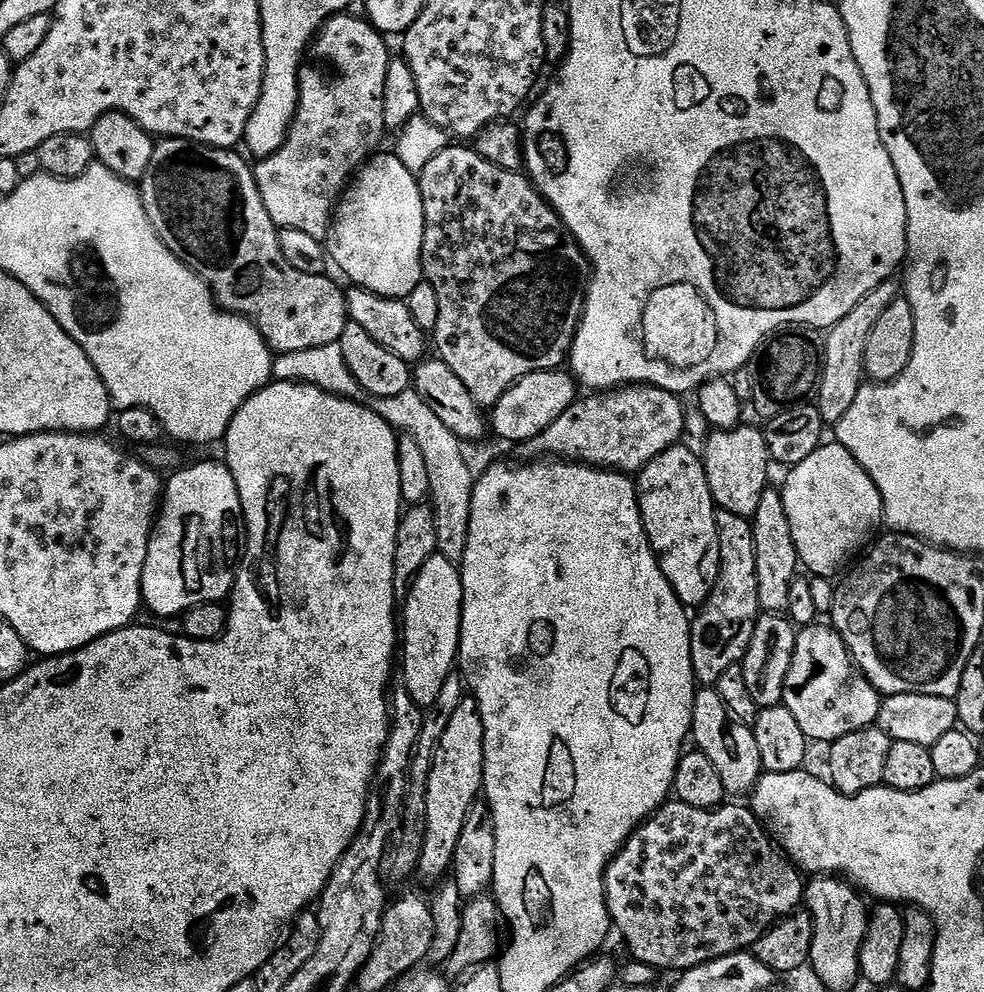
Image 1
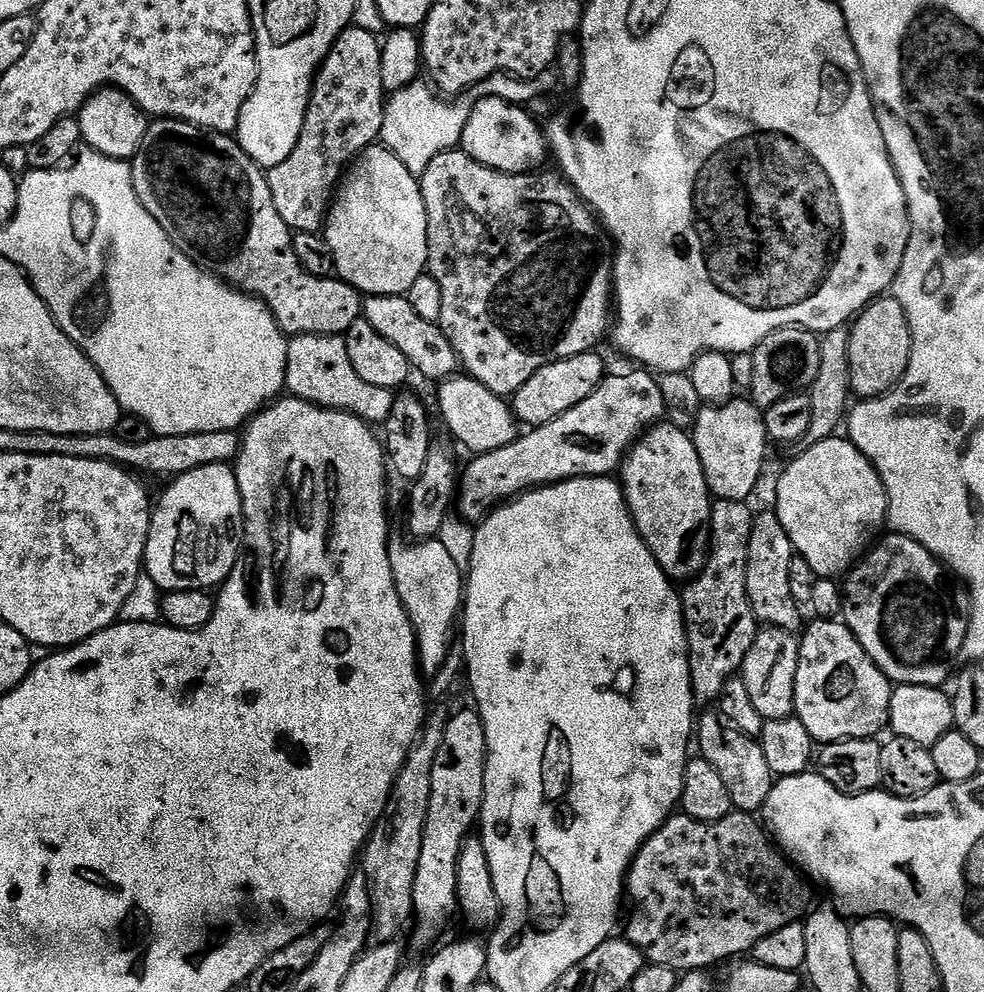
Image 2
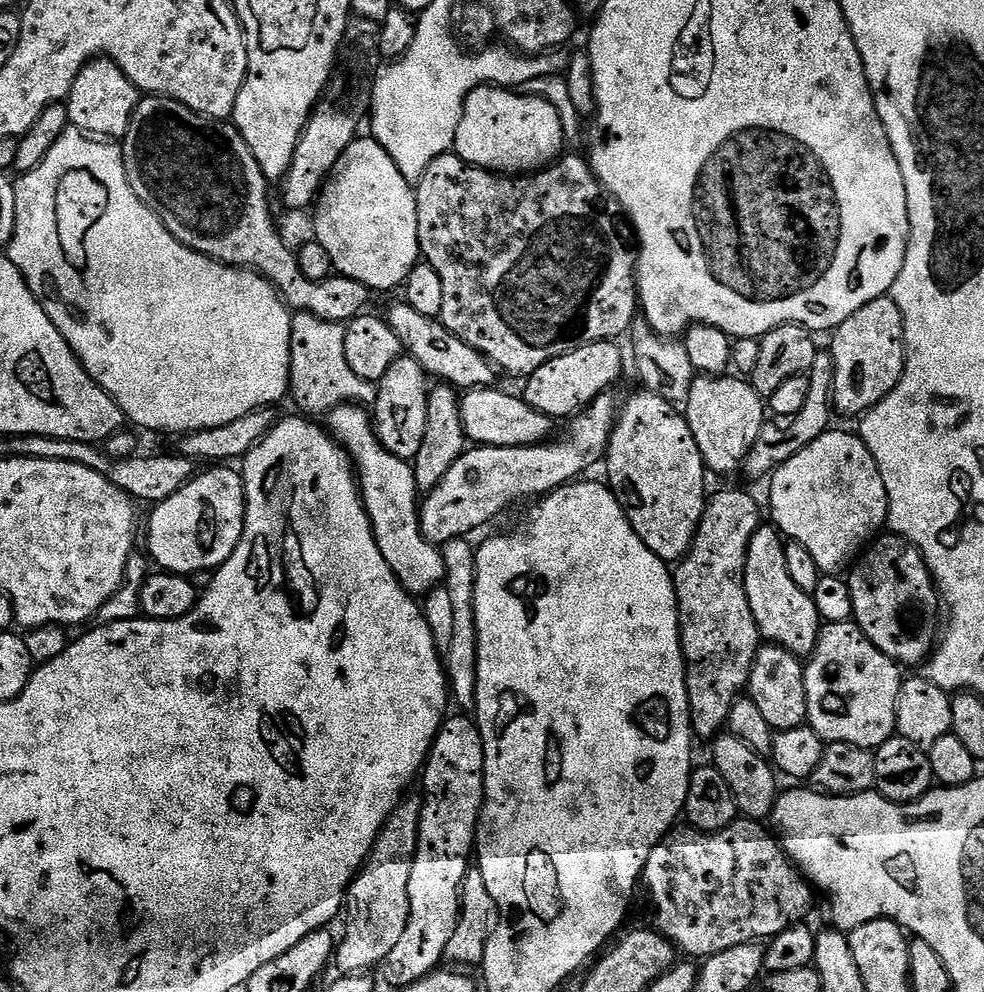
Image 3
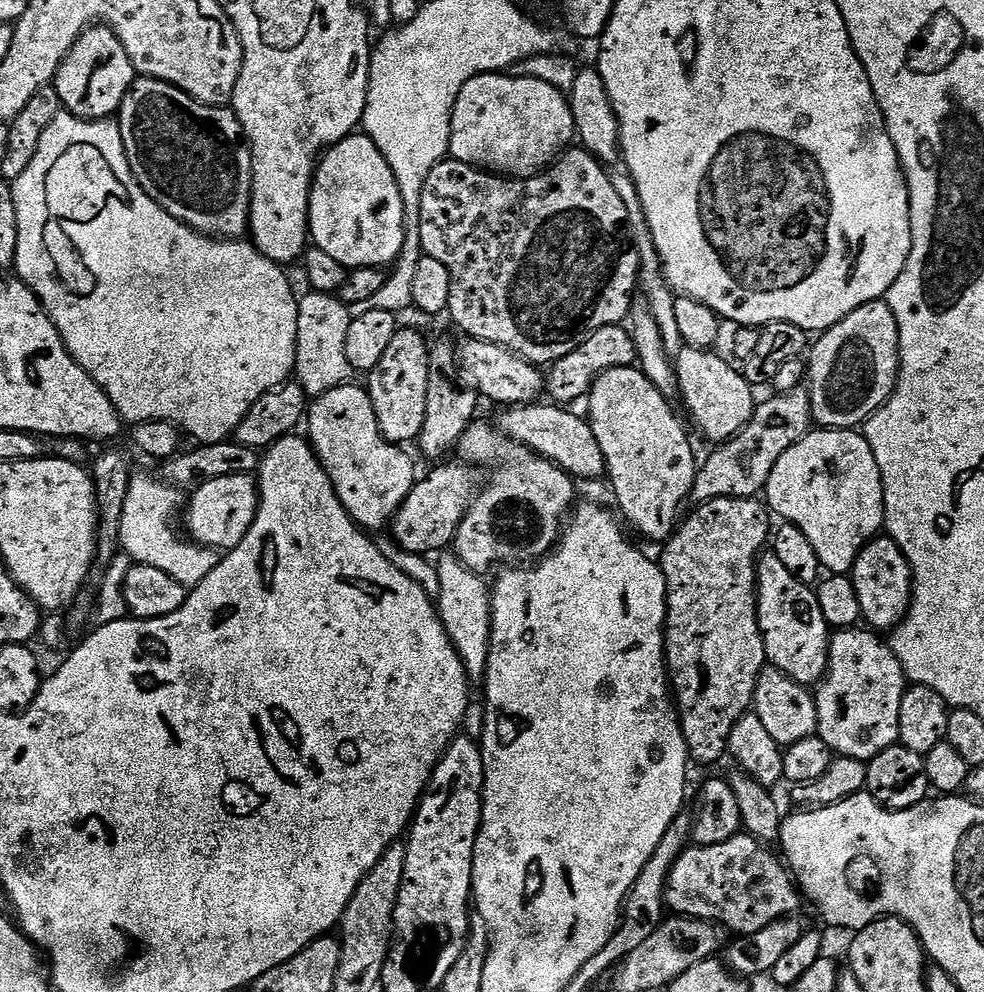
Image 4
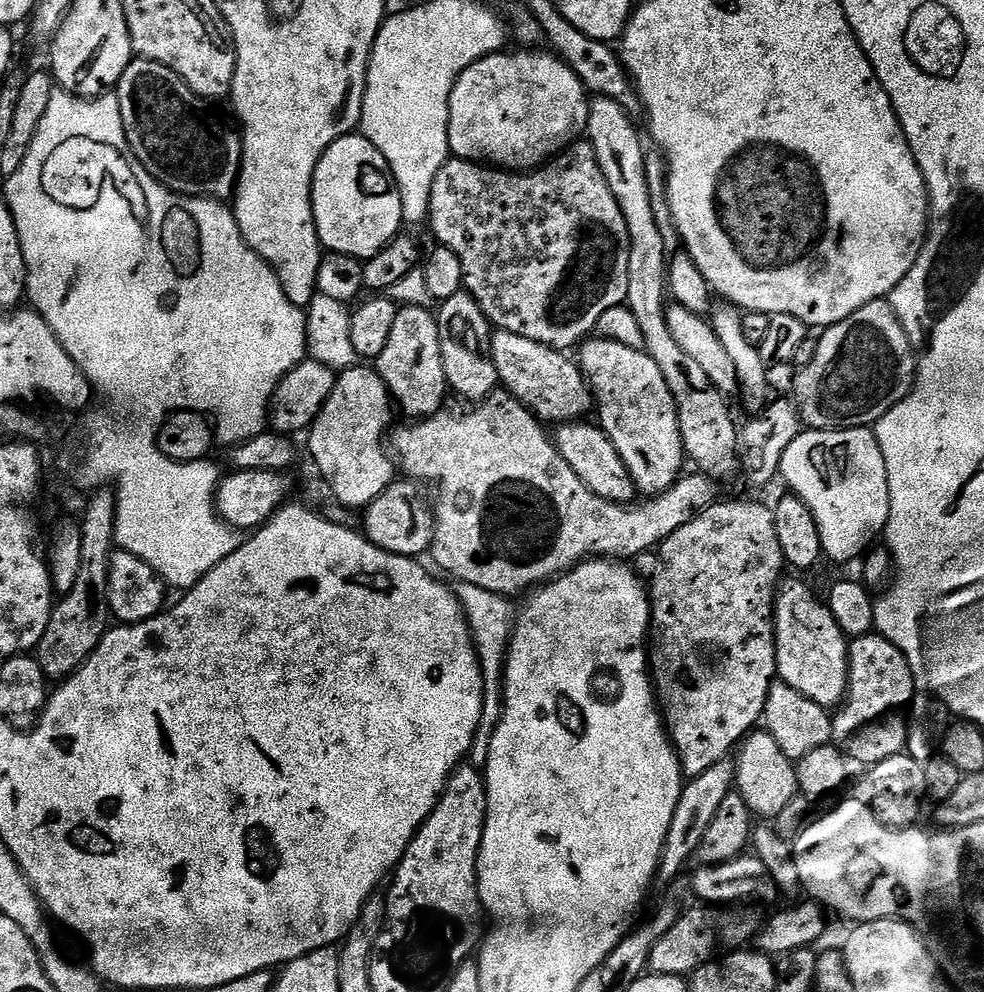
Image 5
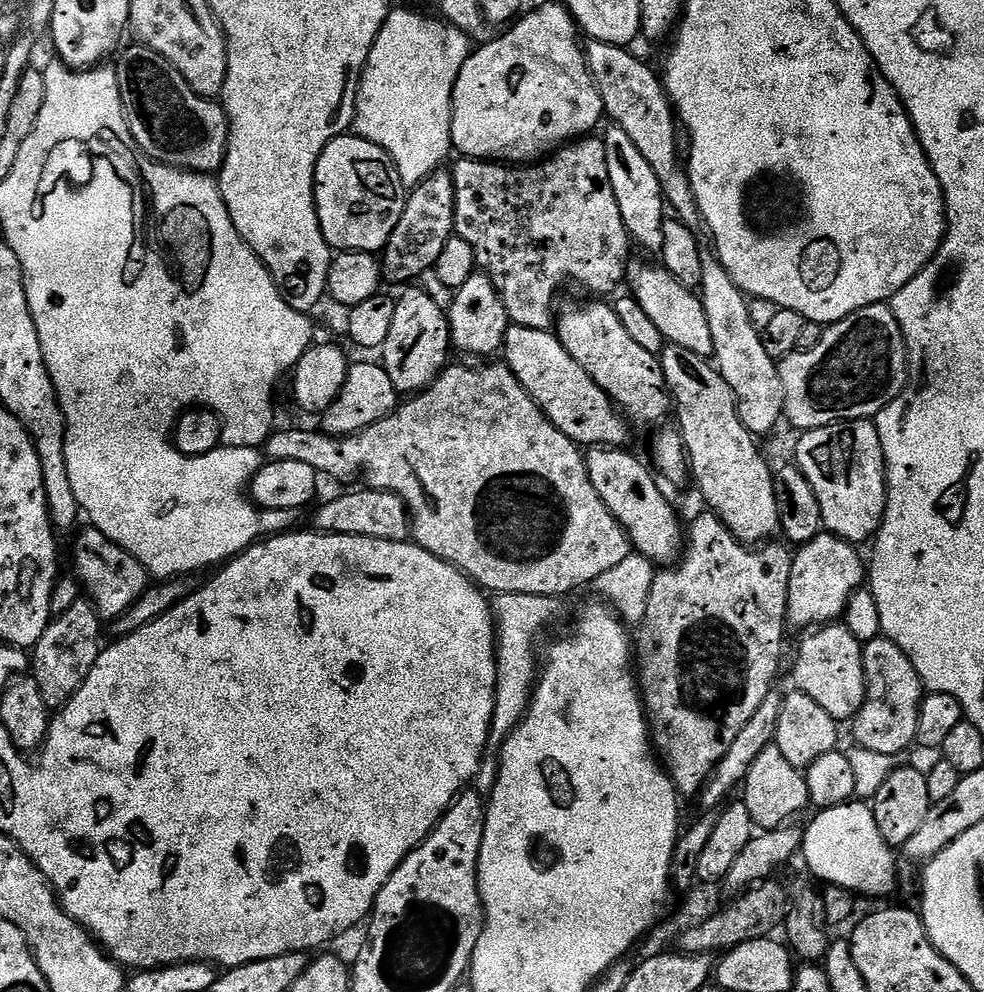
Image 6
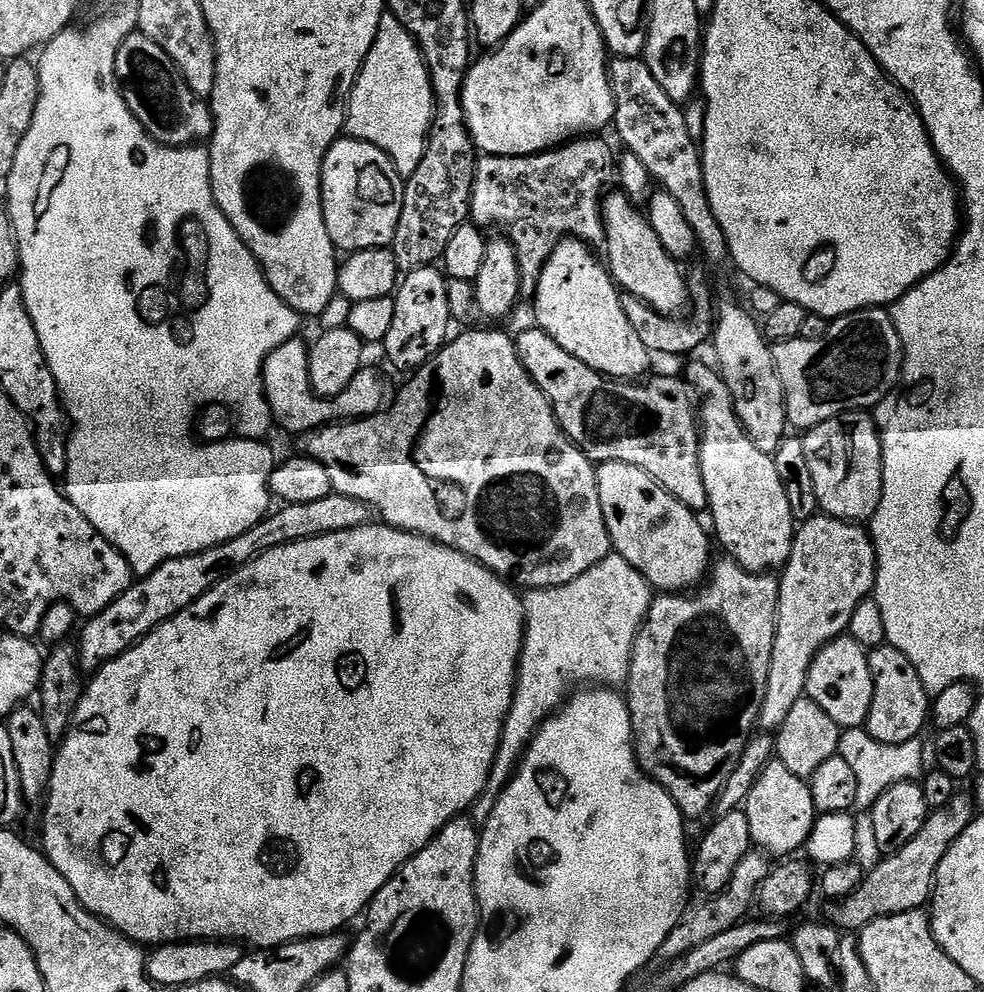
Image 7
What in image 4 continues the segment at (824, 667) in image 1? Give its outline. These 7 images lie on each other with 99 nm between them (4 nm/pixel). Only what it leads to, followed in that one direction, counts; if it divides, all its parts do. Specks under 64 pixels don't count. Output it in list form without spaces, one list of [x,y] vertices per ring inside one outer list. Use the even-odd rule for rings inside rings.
[[[863,627],[846,628],[831,637],[828,646],[828,673],[815,689],[818,726],[816,731],[837,757],[873,760],[882,750],[893,748],[900,738],[902,698],[906,691],[906,677],[902,662],[894,654],[891,643],[879,640],[877,633]]]

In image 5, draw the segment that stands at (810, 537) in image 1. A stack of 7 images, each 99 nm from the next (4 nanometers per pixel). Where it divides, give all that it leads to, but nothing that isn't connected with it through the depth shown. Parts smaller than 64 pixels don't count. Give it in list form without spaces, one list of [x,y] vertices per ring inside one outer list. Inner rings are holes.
[[[871,427],[801,431],[800,435],[794,438],[794,442],[790,442],[790,446],[786,446],[786,454],[782,454],[778,476],[781,481],[784,479],[788,483],[787,491],[791,495],[798,497],[810,510],[810,514],[814,516],[814,522],[818,526],[818,538],[822,542],[822,553],[827,559],[829,556],[836,564],[848,564],[851,560],[856,559],[856,561],[859,561],[879,541],[876,540],[879,536],[881,539],[882,533],[888,527],[888,519],[890,518],[890,482],[886,478],[886,458],[882,458],[882,450],[876,441],[876,433]]]

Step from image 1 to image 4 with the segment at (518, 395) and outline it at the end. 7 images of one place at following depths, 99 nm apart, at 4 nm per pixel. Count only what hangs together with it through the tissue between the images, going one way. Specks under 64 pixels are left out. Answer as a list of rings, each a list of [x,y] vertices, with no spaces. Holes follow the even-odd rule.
[[[619,324],[606,326],[598,330],[598,334],[590,334],[590,338],[586,338],[578,350],[566,354],[566,358],[556,361],[547,369],[547,395],[561,406],[572,406],[575,400],[583,401],[587,397],[592,385],[601,375],[615,368],[631,368],[636,363],[636,347],[631,331]]]

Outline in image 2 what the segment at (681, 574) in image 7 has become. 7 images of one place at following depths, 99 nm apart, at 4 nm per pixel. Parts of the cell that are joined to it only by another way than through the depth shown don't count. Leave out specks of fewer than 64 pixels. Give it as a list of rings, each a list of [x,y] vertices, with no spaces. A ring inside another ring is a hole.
[[[467,374],[448,377],[439,385],[436,392],[436,404],[440,407],[440,416],[452,436],[472,454],[502,450],[502,446],[510,446],[518,435],[518,421],[512,413],[509,401],[503,396],[495,396],[482,382],[472,379]]]

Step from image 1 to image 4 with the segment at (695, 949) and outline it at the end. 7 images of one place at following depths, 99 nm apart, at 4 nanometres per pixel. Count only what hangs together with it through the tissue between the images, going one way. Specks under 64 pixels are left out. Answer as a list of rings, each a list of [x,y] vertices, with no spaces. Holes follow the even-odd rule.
[[[741,834],[726,842],[718,842],[718,846],[689,846],[674,862],[668,879],[667,907],[673,913],[684,918],[703,920],[736,932],[737,937],[753,936],[758,930],[766,930],[779,920],[786,920],[797,915],[802,904],[802,893],[785,861],[767,844],[761,844],[750,835]]]

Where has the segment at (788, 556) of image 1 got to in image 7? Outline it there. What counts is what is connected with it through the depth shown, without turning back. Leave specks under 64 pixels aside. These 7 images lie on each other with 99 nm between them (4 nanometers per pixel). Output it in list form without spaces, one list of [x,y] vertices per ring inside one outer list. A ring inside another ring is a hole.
[[[847,634],[831,640],[812,660],[806,696],[822,706],[822,710],[826,710],[830,718],[834,718],[840,729],[863,729],[868,723],[870,702],[874,702],[874,682],[865,648]]]

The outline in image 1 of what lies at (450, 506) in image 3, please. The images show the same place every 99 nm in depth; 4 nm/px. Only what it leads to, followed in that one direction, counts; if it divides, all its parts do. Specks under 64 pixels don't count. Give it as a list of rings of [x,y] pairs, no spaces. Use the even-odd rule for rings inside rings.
[[[633,384],[622,388],[601,391],[599,394],[588,394],[588,397],[577,399],[555,422],[550,422],[542,434],[533,440],[526,440],[519,445],[520,460],[532,462],[537,458],[559,458],[564,462],[586,464],[601,470],[611,470],[625,474],[638,474],[662,450],[673,448],[684,439],[686,426],[686,404],[674,392],[667,392],[649,384]]]

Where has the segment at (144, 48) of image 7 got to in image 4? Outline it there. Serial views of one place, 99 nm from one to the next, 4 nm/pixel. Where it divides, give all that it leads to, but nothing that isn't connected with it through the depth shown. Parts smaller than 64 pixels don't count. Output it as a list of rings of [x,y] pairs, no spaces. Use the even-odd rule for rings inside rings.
[[[149,76],[139,77],[118,113],[126,158],[138,186],[178,222],[204,236],[232,242],[249,231],[252,147],[230,106],[206,106],[190,94]]]

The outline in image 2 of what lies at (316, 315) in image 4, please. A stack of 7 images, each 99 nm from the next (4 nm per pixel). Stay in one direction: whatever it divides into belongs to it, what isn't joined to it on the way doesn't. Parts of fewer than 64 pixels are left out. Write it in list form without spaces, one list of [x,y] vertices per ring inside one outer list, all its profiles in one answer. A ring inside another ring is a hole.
[[[306,334],[291,337],[286,354],[284,386],[289,397],[317,404],[320,408],[345,412],[358,417],[369,426],[383,422],[397,398],[393,389],[370,386],[370,382],[362,382],[362,378],[354,374],[354,366],[350,366],[350,358],[344,345],[344,336]]]

